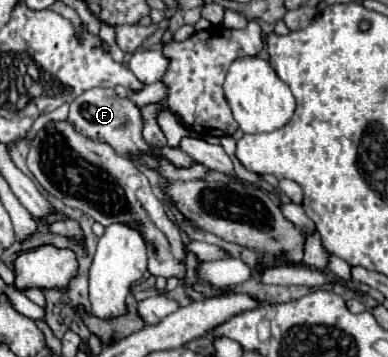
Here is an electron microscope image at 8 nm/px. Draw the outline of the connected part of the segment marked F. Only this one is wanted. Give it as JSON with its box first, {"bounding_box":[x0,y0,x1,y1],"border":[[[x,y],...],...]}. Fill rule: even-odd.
{"bounding_box":[67,88,149,156],"border":[[[91,88],[91,90],[85,90],[83,94],[79,94],[71,102],[67,122],[83,136],[87,136],[91,140],[107,142],[121,156],[129,156],[129,154],[135,156],[139,150],[149,148],[141,136],[143,120],[141,120],[139,108],[133,102],[129,102],[127,98],[117,96],[117,92],[113,88]]]}

